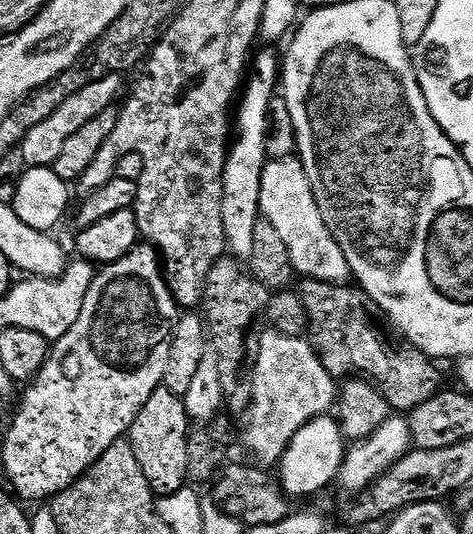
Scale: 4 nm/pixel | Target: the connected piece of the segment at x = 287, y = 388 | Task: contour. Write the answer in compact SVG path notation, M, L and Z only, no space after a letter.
M269 329L261 336L257 364L253 374L253 401L249 405L249 447L257 454L256 462L280 464L285 458L285 451L303 425L313 419L328 416L334 410L339 399L339 383L324 365L324 361L317 353L316 347L308 338L295 335L285 335L274 329Z

